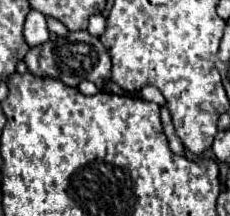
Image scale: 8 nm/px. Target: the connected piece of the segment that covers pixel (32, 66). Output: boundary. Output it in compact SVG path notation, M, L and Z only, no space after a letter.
M69 31L65 37L31 47L25 55L25 63L33 75L59 79L69 87L77 87L81 81L91 81L99 89L105 89L111 77L111 57L99 37L93 37L89 31Z

